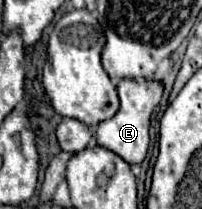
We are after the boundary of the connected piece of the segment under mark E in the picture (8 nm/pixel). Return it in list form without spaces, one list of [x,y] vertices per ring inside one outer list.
[[[121,79],[117,83],[121,107],[119,111],[107,119],[101,121],[97,127],[97,143],[101,147],[111,149],[119,157],[123,157],[127,163],[141,163],[147,155],[149,147],[149,119],[153,109],[159,105],[161,95],[163,95],[163,83],[153,81],[153,79]]]

